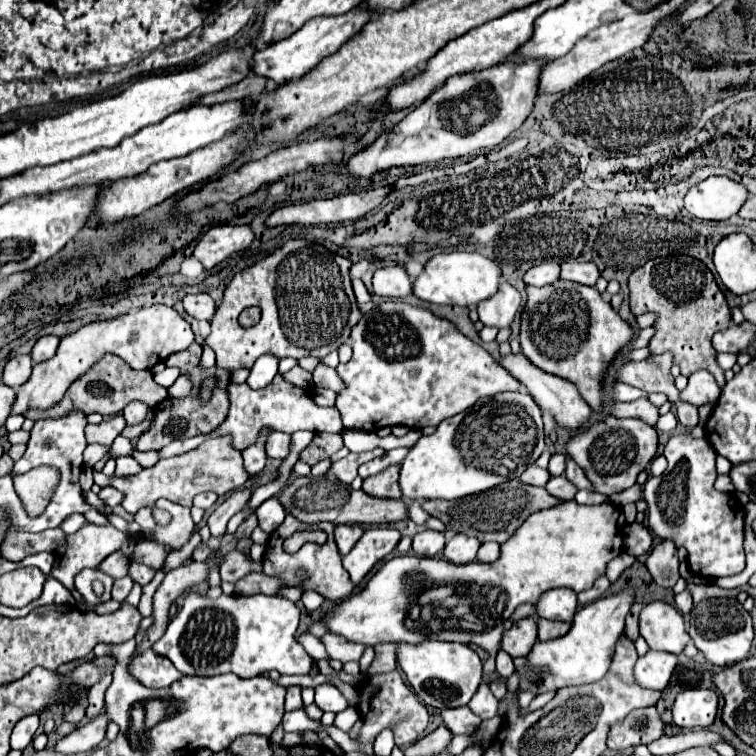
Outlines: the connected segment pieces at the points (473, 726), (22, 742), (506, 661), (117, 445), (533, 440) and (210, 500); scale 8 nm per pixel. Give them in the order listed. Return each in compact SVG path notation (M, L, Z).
M460 707L460 709L444 709L442 711L442 719L444 725L454 733L454 735L470 735L474 733L482 719L478 715L474 715L468 707Z
M28 715L24 719L20 719L16 723L16 727L12 729L12 739L10 739L10 747L12 749L24 749L26 745L32 743L34 735L38 729L38 715Z
M498 651L498 655L496 655L496 671L506 679L506 677L510 677L512 673L514 673L514 663L512 663L512 657L506 653L506 651Z
M118 435L118 437L114 439L114 443L112 443L112 453L114 453L116 457L120 457L120 455L128 455L130 451L134 451L132 443L130 443L126 437Z
M498 393L486 403L444 419L432 435L422 435L402 461L402 497L414 501L460 499L518 477L544 451L540 407L528 393Z
M216 493L196 495L196 497L194 497L194 507L200 507L200 509L210 509L216 501L218 501L218 495L216 495Z

